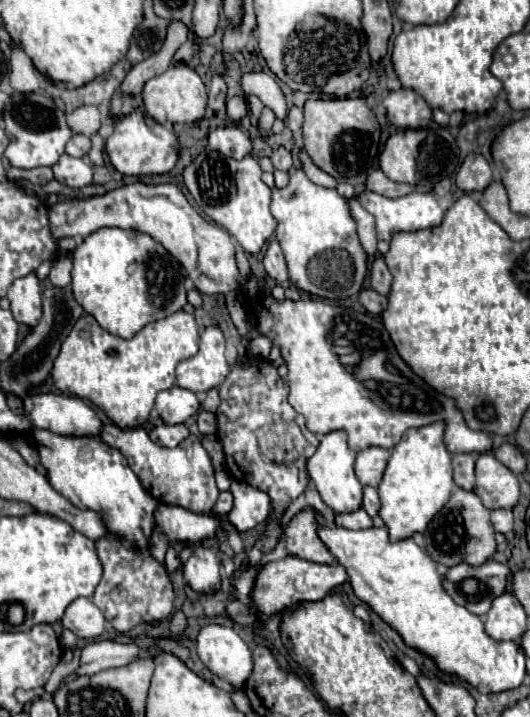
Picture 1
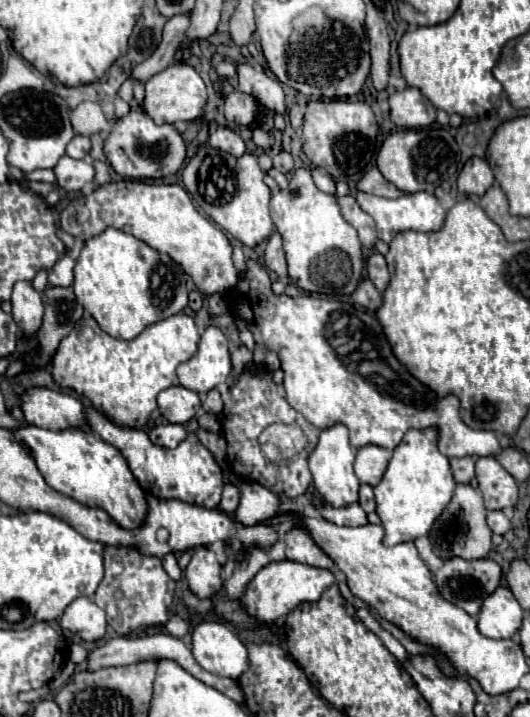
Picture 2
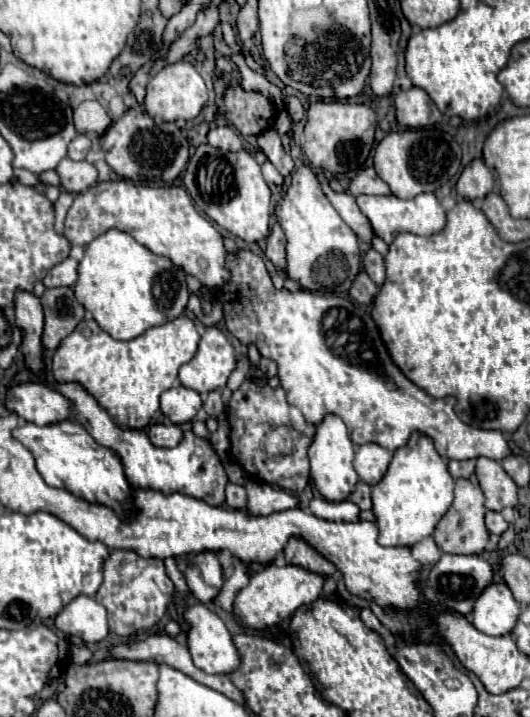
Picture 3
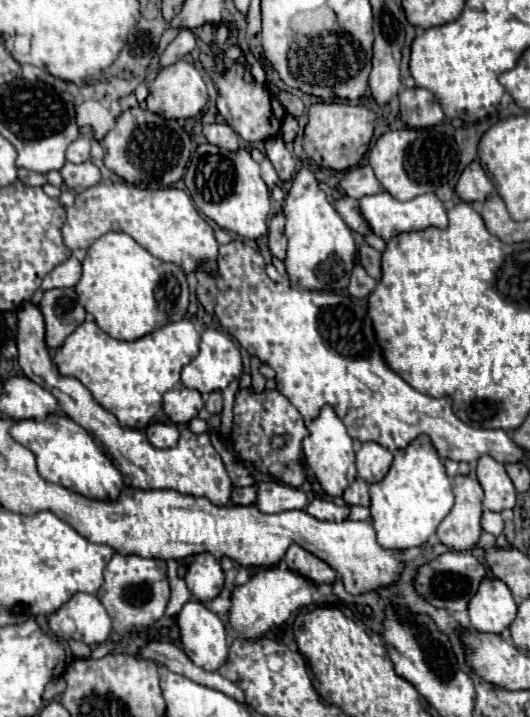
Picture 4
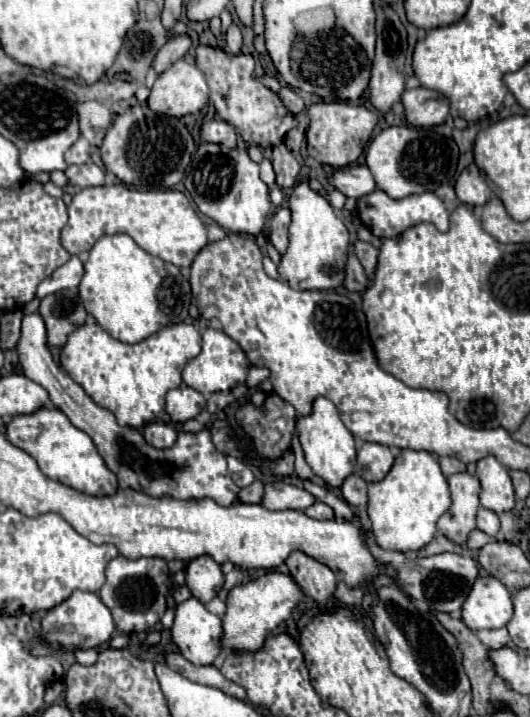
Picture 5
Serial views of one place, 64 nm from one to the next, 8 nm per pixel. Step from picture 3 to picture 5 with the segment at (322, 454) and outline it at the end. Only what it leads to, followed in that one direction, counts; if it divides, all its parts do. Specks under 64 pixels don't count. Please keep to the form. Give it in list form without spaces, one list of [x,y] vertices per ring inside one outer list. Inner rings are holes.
[[[318,398],[314,402],[312,414],[298,418],[298,438],[308,466],[314,470],[316,476],[320,476],[328,484],[328,488],[340,488],[342,482],[356,472],[354,436],[346,430],[346,426],[338,416],[336,406],[330,400]]]

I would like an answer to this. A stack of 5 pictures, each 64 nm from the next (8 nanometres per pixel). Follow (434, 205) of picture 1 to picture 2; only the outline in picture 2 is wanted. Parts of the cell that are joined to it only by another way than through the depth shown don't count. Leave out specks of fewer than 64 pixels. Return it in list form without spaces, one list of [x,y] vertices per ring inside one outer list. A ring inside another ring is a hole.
[[[358,192],[356,200],[360,204],[360,208],[364,212],[368,212],[374,220],[376,220],[376,232],[378,238],[384,242],[390,242],[394,238],[394,234],[404,232],[404,230],[416,230],[416,232],[436,232],[442,228],[446,212],[440,206],[440,202],[436,200],[434,194],[428,192],[414,192],[414,194],[406,194],[400,198],[382,198],[382,196],[374,196],[374,194],[366,194],[366,192]]]

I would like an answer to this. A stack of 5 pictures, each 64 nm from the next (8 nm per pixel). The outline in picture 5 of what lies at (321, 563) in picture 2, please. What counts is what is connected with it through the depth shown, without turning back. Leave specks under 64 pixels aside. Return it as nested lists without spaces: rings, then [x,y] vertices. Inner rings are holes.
[[[294,550],[286,558],[286,566],[306,596],[314,598],[316,602],[326,602],[332,596],[336,588],[336,576],[326,564],[310,558],[300,550]]]

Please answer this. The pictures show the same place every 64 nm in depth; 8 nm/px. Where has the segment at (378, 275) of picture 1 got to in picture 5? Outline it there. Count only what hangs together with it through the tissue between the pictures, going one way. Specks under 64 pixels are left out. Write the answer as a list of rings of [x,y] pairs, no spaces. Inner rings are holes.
[[[358,240],[358,242],[354,244],[354,254],[358,256],[360,264],[364,266],[364,272],[372,278],[374,272],[376,272],[376,264],[378,264],[378,250],[376,250],[372,244]]]

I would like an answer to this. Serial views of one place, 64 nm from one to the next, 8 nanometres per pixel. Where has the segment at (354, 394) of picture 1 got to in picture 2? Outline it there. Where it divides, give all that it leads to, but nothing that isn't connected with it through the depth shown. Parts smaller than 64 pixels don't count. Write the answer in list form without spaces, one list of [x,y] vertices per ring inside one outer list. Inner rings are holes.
[[[248,260],[246,284],[250,288],[250,294],[248,294],[250,310],[246,312],[238,310],[238,314],[248,322],[248,328],[252,330],[254,340],[278,354],[282,362],[282,370],[284,370],[284,388],[286,388],[288,404],[300,414],[304,414],[304,418],[318,430],[326,430],[342,422],[350,430],[350,446],[362,448],[366,444],[376,444],[376,446],[394,450],[400,444],[406,430],[410,428],[422,430],[428,426],[436,426],[440,430],[438,448],[448,458],[460,458],[466,454],[468,456],[494,456],[500,452],[500,444],[494,432],[472,430],[462,422],[456,396],[446,396],[446,398],[436,396],[428,386],[416,380],[398,362],[374,312],[368,312],[358,306],[318,298],[312,294],[302,294],[296,298],[276,296],[270,288],[272,282],[266,270],[254,260]]]

